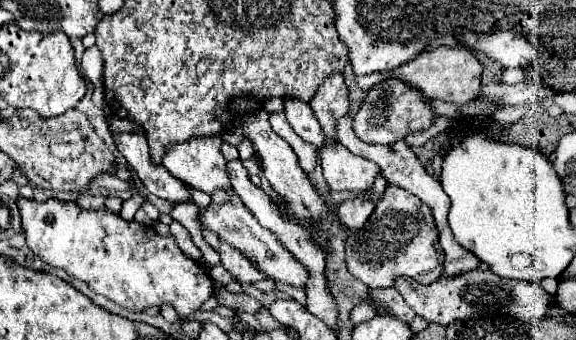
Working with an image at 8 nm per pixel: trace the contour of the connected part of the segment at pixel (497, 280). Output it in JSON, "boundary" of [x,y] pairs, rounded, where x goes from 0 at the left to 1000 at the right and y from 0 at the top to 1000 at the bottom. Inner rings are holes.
{"boundary":[[[819,794],[809,806],[799,806],[792,818],[764,818],[760,829],[747,841],[733,841],[715,818],[694,812],[684,829],[684,847],[698,865],[705,894],[743,953],[781,953],[788,941],[813,941],[813,935],[837,935],[851,924],[885,924],[917,947],[931,947],[944,929],[955,871],[944,859],[938,835],[924,835],[913,824],[892,824],[892,818],[872,818],[854,800],[840,794]]]}

